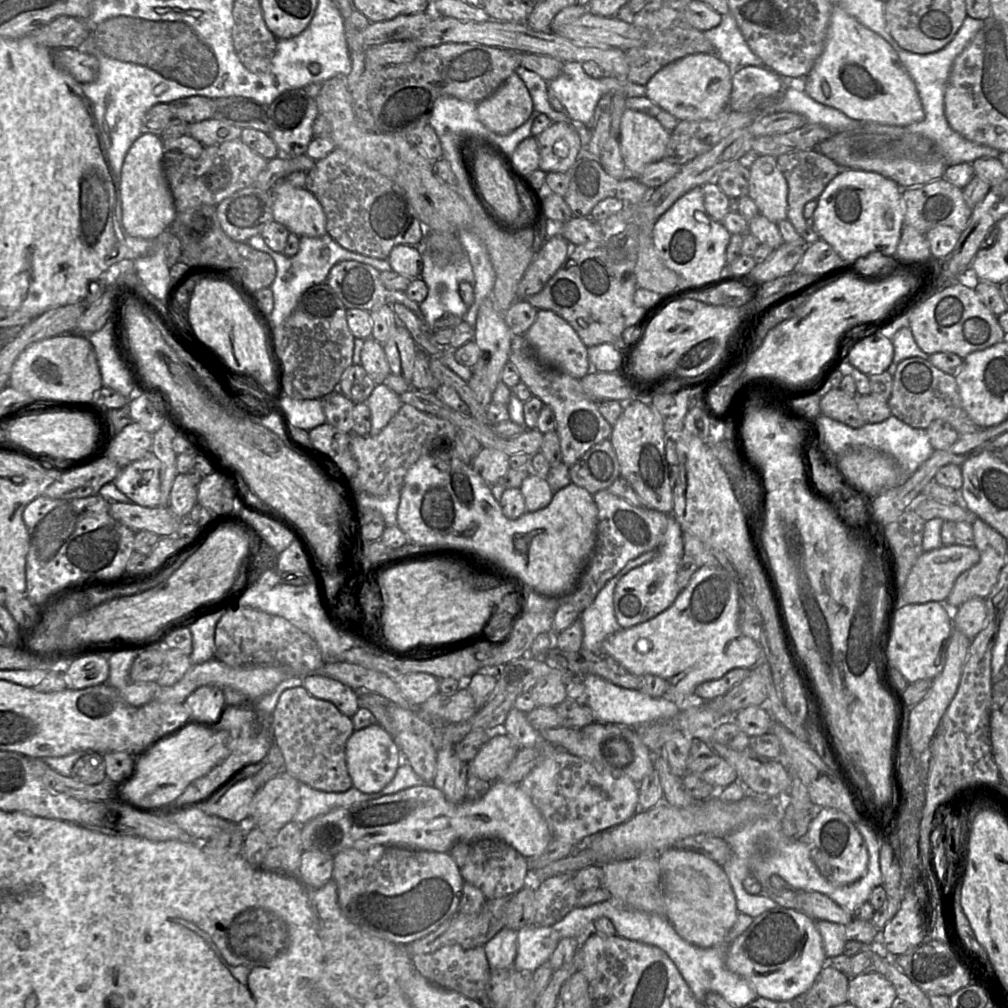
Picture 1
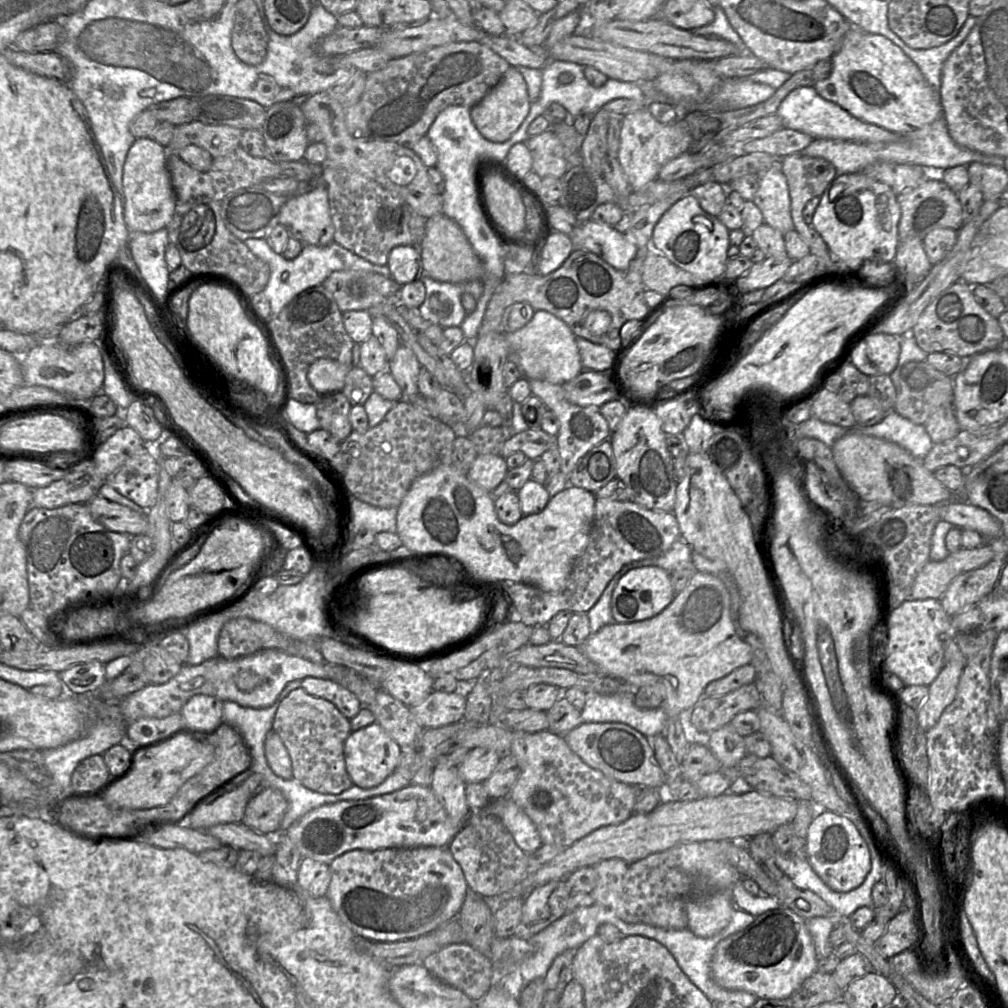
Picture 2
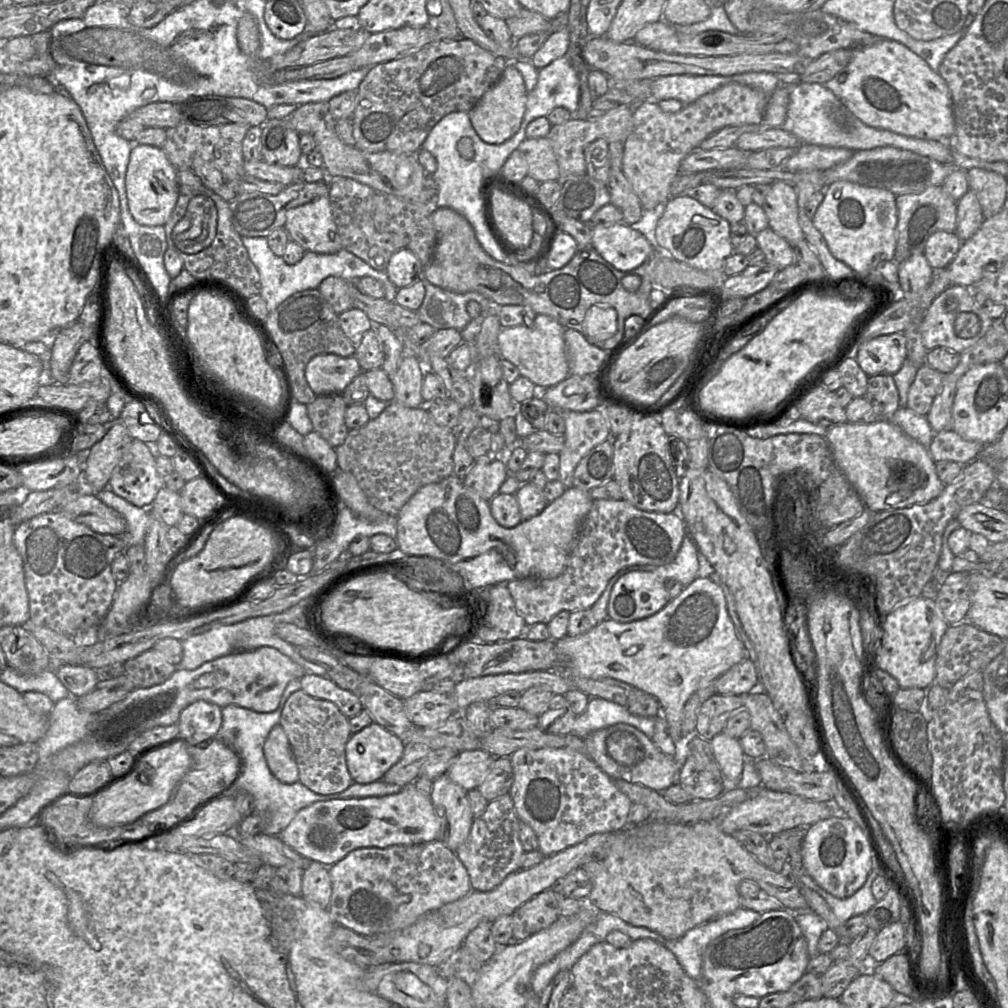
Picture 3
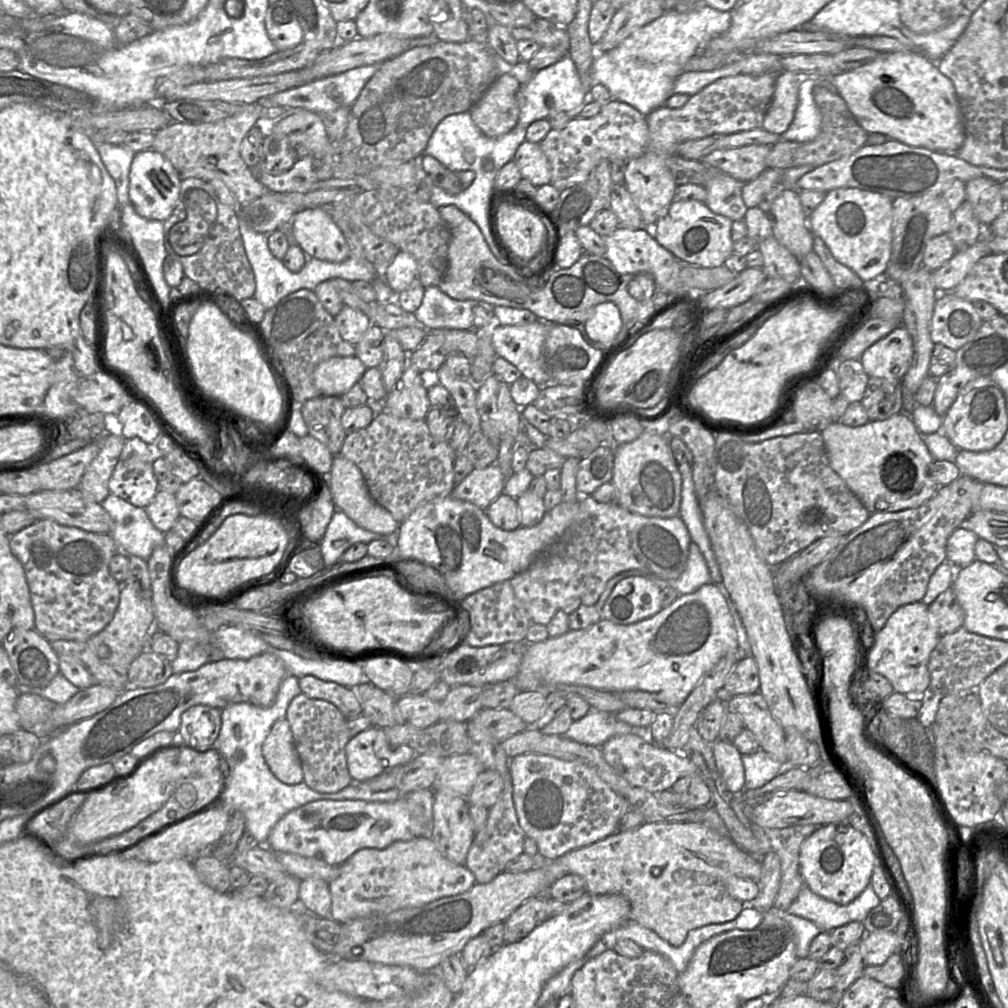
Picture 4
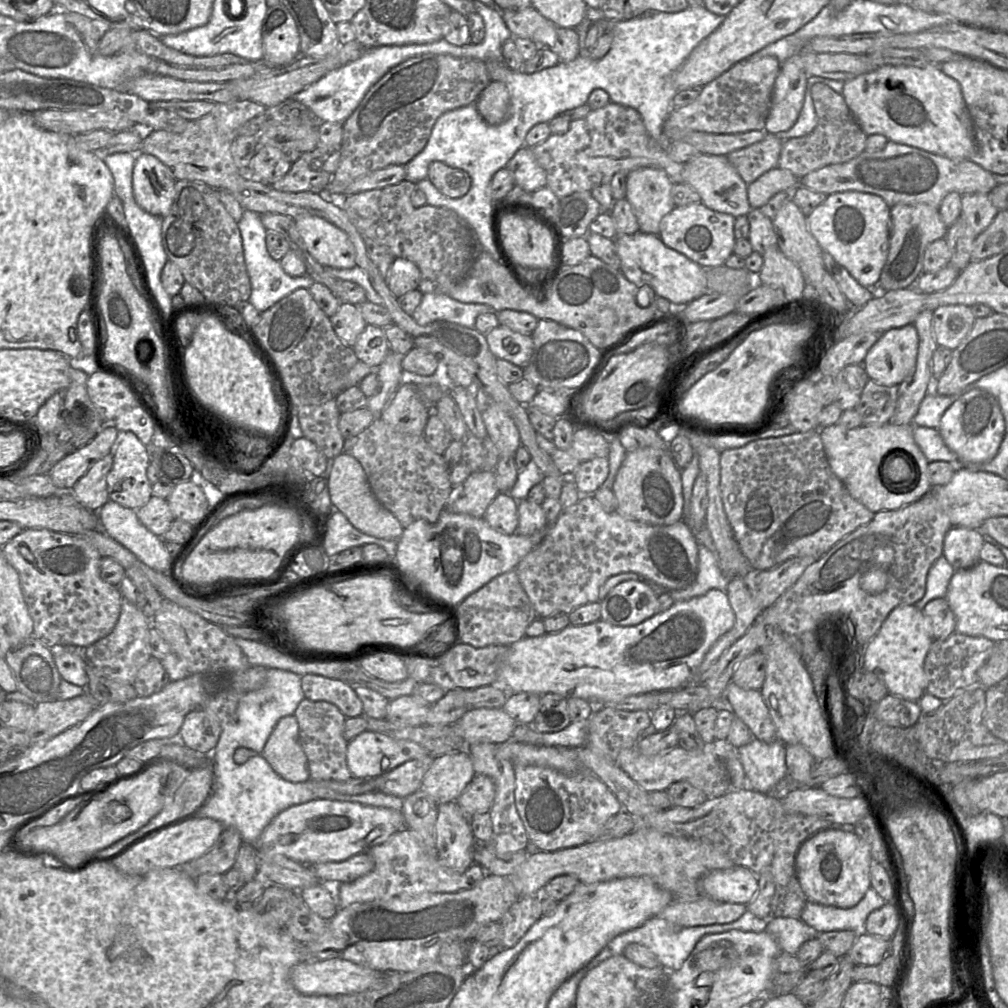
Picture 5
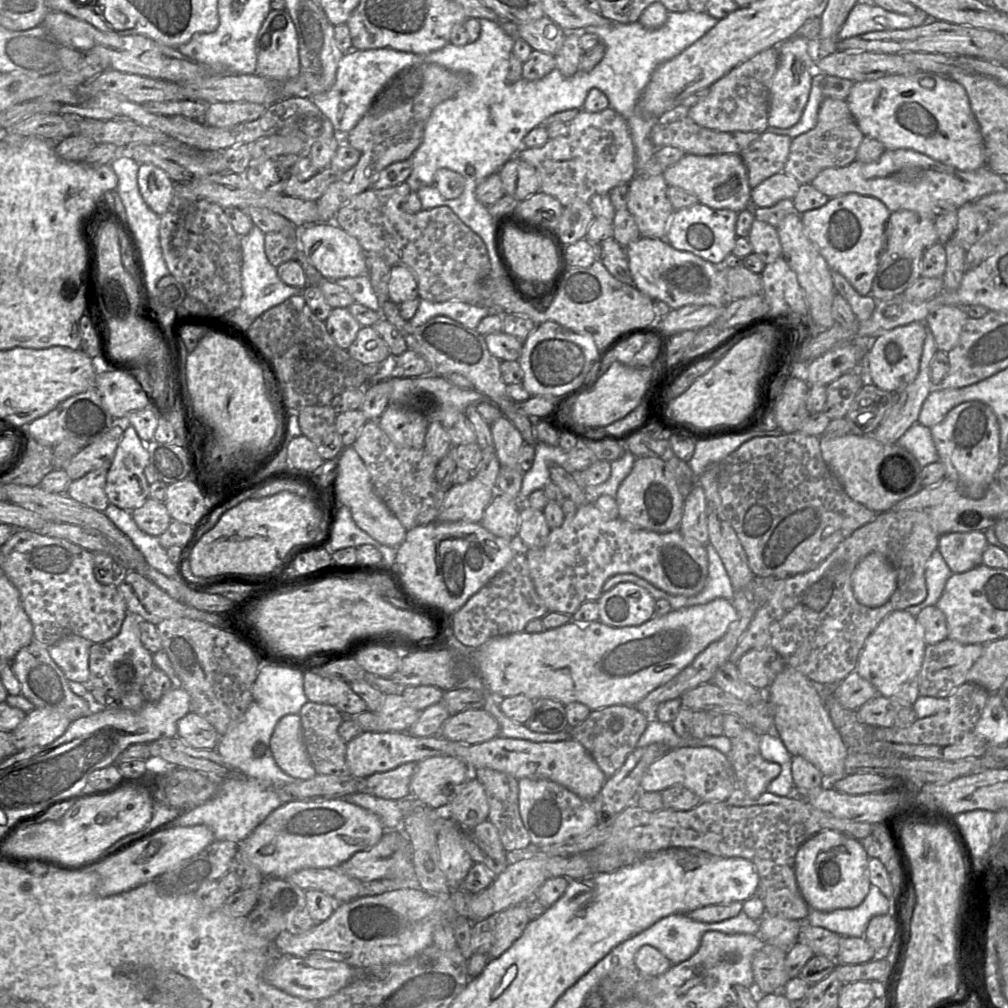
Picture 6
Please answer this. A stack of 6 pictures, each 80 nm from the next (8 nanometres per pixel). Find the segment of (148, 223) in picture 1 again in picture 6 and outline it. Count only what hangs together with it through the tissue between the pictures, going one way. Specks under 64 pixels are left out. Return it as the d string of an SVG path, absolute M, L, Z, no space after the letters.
M140 164L138 186L147 205L159 216L164 215L174 192L174 181L169 175L154 164Z

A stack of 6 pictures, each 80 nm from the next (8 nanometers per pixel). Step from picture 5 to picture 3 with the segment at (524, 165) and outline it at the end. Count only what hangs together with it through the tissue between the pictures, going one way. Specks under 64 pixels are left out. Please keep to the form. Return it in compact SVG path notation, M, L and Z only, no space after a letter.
M548 137L527 138L518 150L525 156L529 176L539 183L559 179L557 158Z

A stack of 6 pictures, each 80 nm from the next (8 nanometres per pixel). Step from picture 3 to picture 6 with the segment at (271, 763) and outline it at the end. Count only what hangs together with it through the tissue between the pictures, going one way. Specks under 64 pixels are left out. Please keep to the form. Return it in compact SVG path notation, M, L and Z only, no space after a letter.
M298 714L285 715L278 721L269 746L276 764L289 776L308 780L317 775L303 741Z

